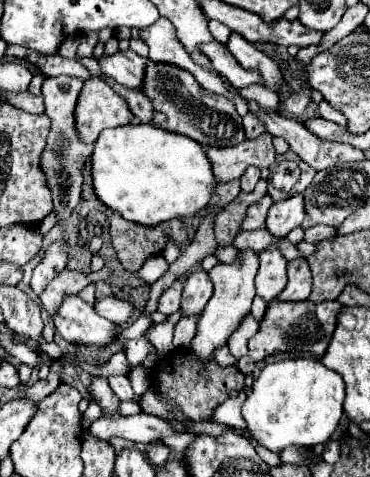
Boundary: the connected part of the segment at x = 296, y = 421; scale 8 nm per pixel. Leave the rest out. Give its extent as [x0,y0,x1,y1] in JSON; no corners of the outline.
[243,357,345,453]

